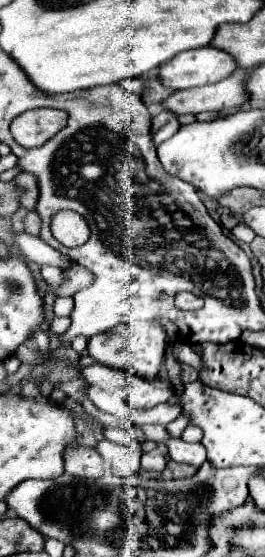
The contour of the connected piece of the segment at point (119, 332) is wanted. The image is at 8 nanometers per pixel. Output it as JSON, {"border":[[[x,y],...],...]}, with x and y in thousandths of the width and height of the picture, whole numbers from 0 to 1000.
{"border":[[[521,576],[498,583],[453,583],[332,609],[332,637],[362,652],[423,662],[483,662],[521,677],[543,677],[551,684],[574,677],[604,677],[626,623],[634,601],[596,576]]]}

